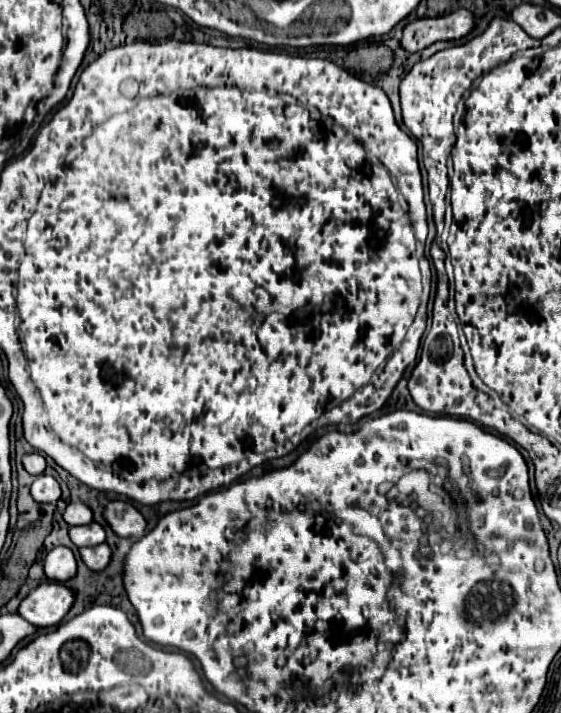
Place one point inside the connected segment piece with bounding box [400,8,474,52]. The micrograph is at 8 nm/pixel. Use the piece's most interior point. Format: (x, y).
(417, 35)

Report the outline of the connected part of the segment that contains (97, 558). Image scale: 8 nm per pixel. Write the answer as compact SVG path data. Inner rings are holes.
M98 544L98 546L92 546L92 548L80 548L80 556L90 570L98 572L98 570L104 570L110 564L112 550L110 550L108 544Z

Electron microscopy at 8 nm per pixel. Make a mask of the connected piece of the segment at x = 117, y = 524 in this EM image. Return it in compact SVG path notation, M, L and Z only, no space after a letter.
M114 500L104 508L104 518L120 538L142 536L146 532L144 516L128 502Z

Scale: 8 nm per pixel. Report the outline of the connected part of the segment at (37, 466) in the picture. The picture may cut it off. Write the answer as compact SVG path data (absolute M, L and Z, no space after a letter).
M38 452L26 454L26 456L22 458L22 464L24 464L26 472L28 472L28 474L34 474L34 476L38 476L38 474L42 474L42 472L46 470L46 460L44 460L44 456L40 456Z

